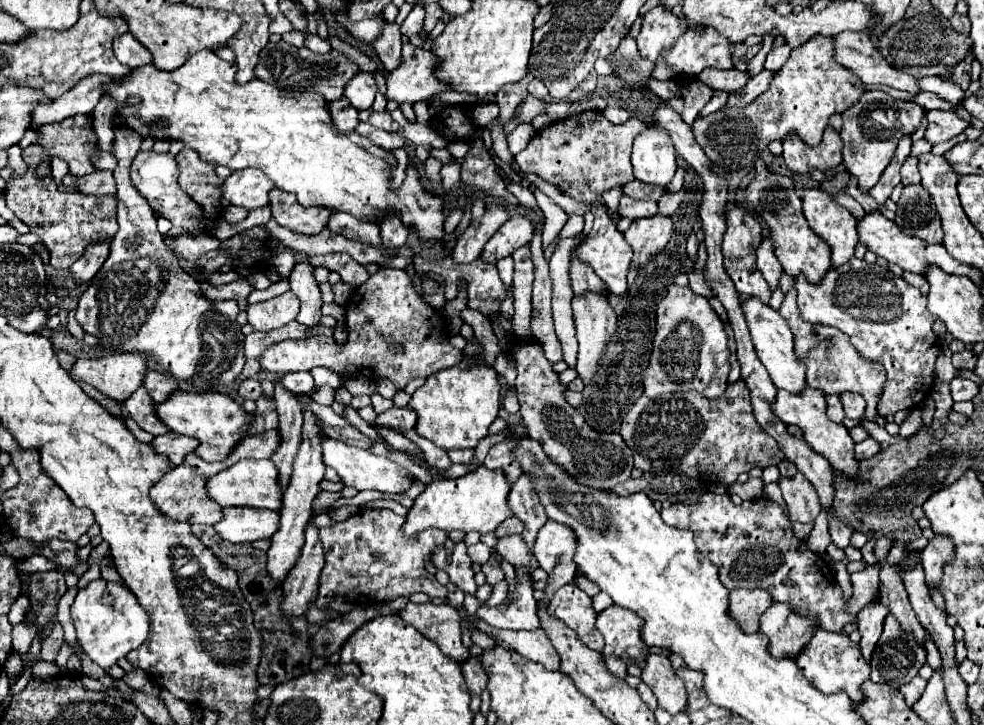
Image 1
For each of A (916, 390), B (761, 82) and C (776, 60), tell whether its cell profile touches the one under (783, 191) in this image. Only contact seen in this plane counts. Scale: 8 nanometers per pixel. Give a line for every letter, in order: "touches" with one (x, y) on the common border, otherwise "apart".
A: touches (807, 278)
B: apart
C: apart

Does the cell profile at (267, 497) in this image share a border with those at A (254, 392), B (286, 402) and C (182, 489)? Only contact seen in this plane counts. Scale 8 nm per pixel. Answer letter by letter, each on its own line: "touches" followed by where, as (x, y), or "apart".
A: apart
B: touches (278, 474)
C: touches (209, 497)

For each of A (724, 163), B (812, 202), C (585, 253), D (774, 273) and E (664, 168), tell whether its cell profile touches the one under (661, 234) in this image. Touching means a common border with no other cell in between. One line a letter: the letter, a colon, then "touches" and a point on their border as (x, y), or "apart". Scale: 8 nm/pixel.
A: apart
B: apart
C: touches (630, 249)
D: apart
E: apart

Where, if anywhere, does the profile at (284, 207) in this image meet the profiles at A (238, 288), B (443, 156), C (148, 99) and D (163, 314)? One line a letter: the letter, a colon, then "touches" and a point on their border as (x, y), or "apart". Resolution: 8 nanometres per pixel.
A: apart
B: apart
C: touches (299, 202)
D: apart

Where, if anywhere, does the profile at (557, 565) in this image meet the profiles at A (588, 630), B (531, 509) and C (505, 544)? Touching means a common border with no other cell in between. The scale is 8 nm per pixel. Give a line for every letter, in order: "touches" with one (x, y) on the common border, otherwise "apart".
A: touches (559, 588)
B: touches (537, 533)
C: touches (534, 557)

